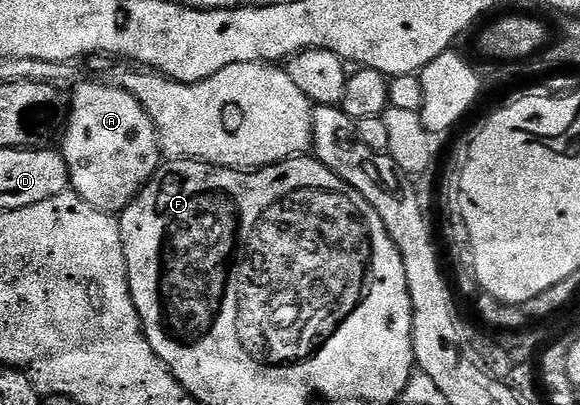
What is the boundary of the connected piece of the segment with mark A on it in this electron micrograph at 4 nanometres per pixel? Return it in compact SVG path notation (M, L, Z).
M102 80L82 82L74 87L76 90L71 94L71 115L67 118L67 131L63 134L63 146L61 145L62 156L71 169L71 190L98 210L118 215L142 192L143 187L159 170L159 133L146 107L127 90L120 86L109 86Z

